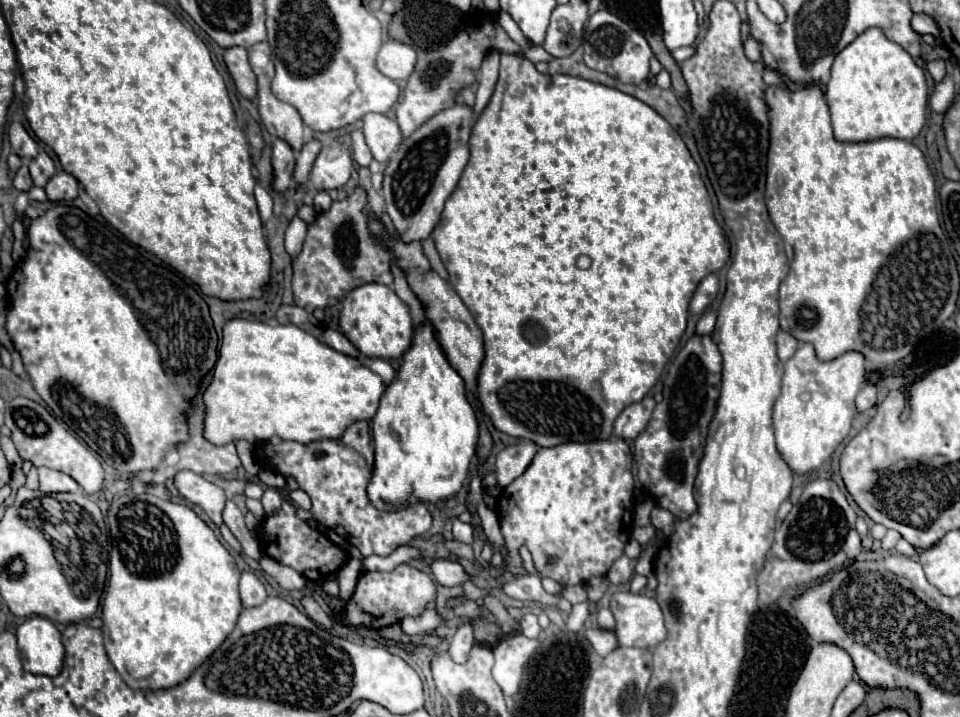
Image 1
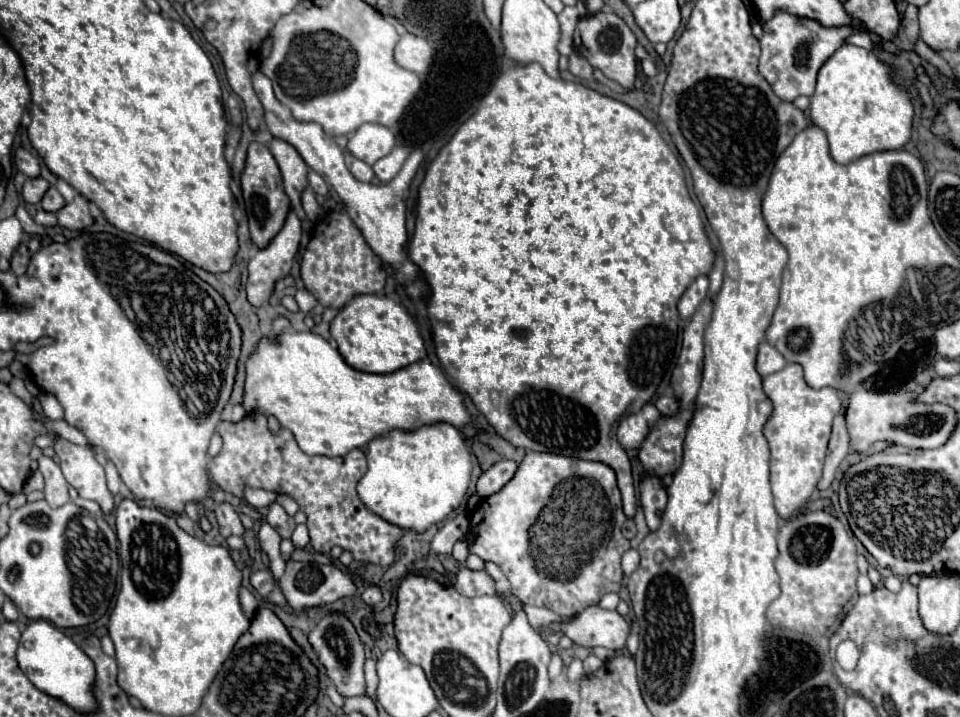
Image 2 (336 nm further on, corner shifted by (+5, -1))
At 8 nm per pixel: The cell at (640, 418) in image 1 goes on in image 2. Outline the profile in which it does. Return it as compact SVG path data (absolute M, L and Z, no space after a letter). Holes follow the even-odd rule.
M647 403L639 413L625 417L619 423L619 431L617 431L617 439L621 443L623 449L639 449L645 433L649 433L649 429L653 427L653 423L661 417L661 413L657 411L657 407L653 403Z

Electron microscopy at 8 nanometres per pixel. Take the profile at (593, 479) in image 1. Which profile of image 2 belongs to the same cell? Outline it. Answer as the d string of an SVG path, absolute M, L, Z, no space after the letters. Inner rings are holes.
M529 451L523 457L515 477L499 493L487 497L473 513L471 529L475 531L475 537L469 551L481 559L497 563L509 579L513 595L521 603L547 607L555 613L575 617L581 609L597 605L605 593L619 591L623 579L621 555L631 547L621 535L621 525L625 519L617 477L609 465Z

